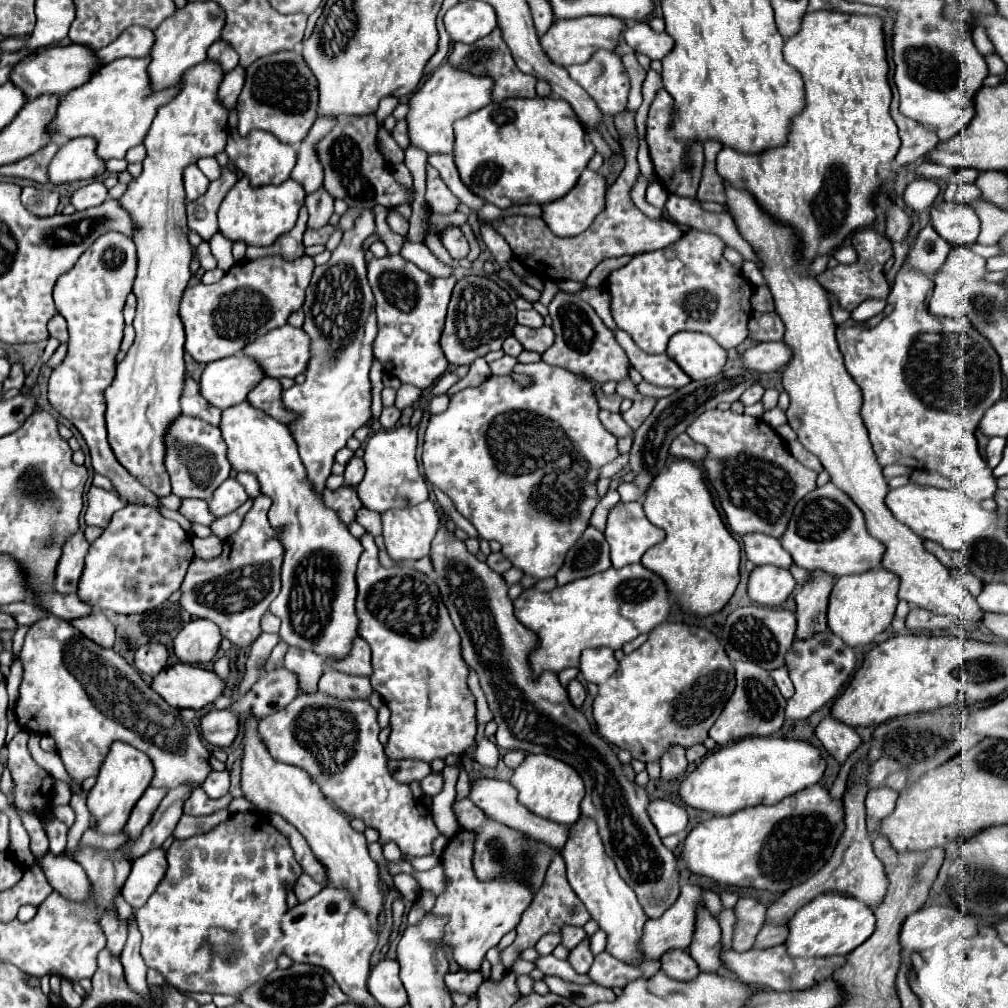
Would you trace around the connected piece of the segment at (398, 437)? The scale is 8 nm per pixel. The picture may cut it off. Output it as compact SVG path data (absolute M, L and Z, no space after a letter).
M411 426L379 430L375 436L369 438L365 446L365 456L363 456L367 464L367 472L361 484L357 486L357 494L363 506L383 514L385 510L415 506L429 498L427 482L421 476L415 460L415 448L417 448L417 430Z

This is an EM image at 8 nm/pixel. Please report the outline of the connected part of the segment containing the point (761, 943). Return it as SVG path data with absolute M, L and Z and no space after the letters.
M781 926L781 928L763 928L759 934L757 934L757 940L753 944L753 948L771 948L771 946L777 946L777 944L783 944L785 942L785 932L787 932L787 926Z

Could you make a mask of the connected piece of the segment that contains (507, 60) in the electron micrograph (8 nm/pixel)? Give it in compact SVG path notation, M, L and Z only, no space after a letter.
M495 28L489 36L473 42L473 44L463 44L463 42L457 42L453 46L453 52L449 54L447 58L449 64L457 66L457 68L465 68L473 74L487 74L495 80L495 88L493 88L493 102L503 102L507 98L535 98L535 84L537 84L537 78L535 76L529 76L529 74L523 74L513 58L511 58L511 50L509 46L505 44L503 36L501 36L501 28Z

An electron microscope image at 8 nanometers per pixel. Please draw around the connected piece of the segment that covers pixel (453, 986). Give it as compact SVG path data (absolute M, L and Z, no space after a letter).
M449 972L445 974L445 988L455 994L455 992L461 992L461 994L467 994L467 996L473 996L473 992L479 988L479 984L483 982L483 976L481 972Z

